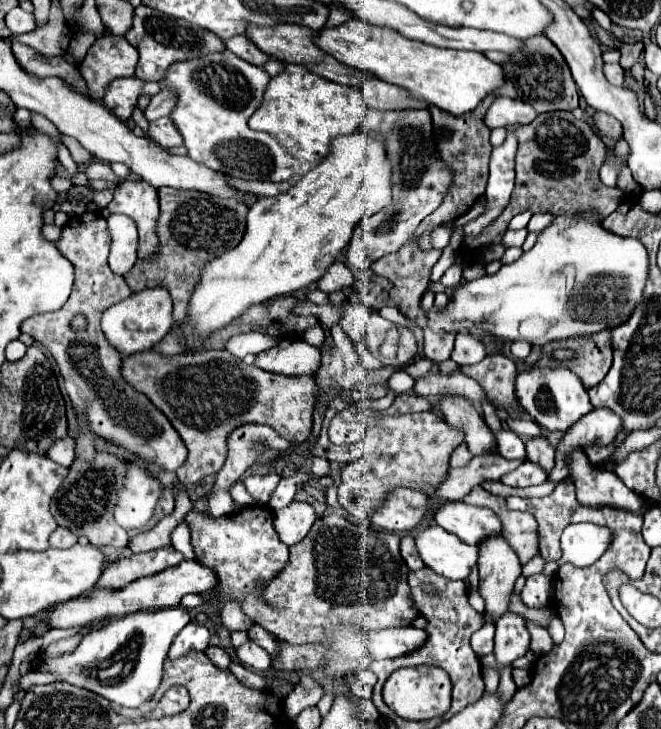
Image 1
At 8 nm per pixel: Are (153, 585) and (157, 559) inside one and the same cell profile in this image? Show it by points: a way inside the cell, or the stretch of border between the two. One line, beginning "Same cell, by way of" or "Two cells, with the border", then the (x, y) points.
Two cells, with the border (93, 590), (120, 591), (122, 588), (127, 588), (128, 584), (140, 578), (153, 576), (168, 568), (176, 567), (183, 560)

